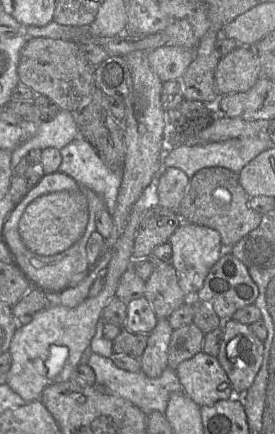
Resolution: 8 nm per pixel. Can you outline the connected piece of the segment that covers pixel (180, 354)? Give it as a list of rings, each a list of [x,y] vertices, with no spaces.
[[[195,324],[182,326],[173,331],[168,347],[167,367],[175,370],[177,366],[202,351],[205,333]]]

